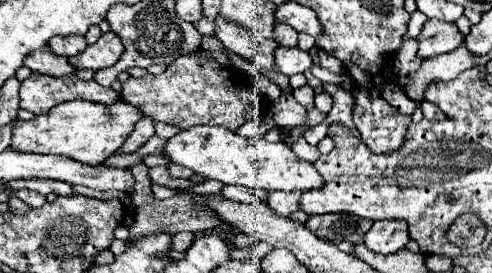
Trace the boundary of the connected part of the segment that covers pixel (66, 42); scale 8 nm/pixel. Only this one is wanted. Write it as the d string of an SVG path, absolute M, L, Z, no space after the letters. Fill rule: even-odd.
M53 37L49 41L49 47L59 57L73 57L85 51L87 43L85 43L85 37Z

